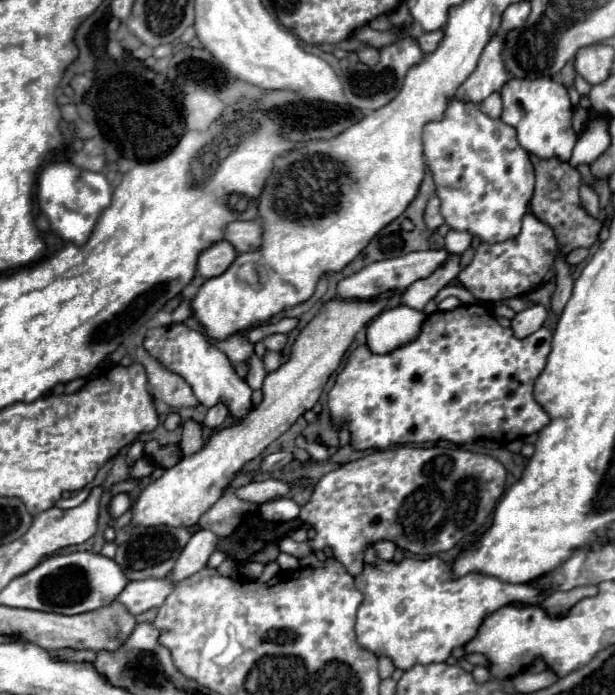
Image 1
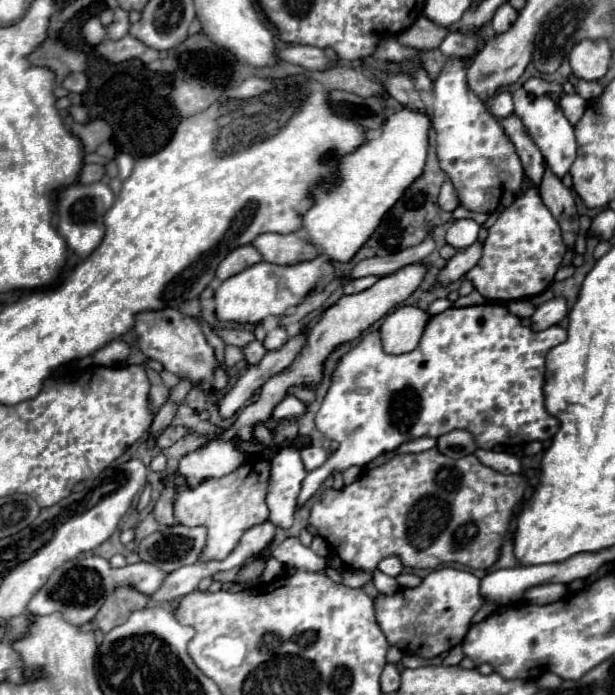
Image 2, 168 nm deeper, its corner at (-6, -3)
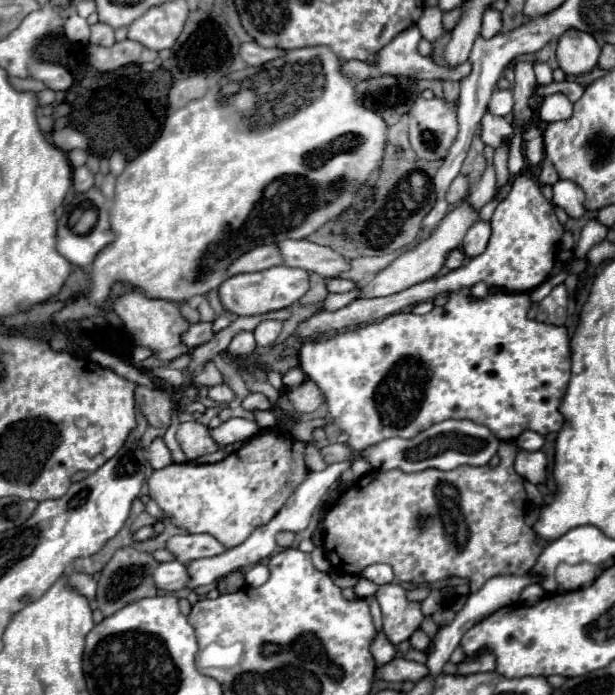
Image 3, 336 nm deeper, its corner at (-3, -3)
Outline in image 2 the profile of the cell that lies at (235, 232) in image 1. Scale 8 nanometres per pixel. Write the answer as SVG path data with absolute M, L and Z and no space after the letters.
M260 234L254 238L252 246L260 252L262 260L272 264L296 264L320 254L320 250L306 240L304 234Z

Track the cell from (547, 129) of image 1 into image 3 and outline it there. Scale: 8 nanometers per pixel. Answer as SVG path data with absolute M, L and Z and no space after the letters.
M543 162L541 164L541 170L537 174L537 182L539 184L545 184L545 186L553 186L557 180L559 180L559 176L557 176L553 164L551 162Z

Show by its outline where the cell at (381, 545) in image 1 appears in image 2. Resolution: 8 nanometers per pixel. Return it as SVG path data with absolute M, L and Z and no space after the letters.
M388 556L388 558L384 558L384 560L378 564L378 568L380 568L382 572L386 572L388 576L398 576L404 566L402 566L402 562L400 562L398 556Z

